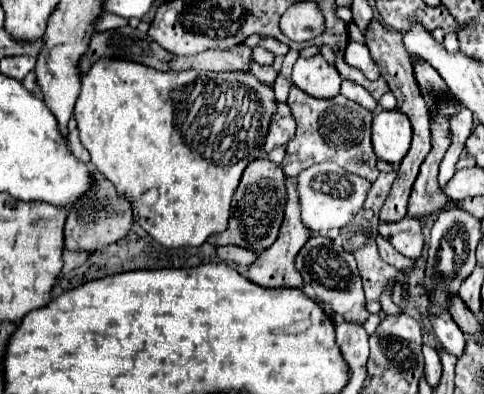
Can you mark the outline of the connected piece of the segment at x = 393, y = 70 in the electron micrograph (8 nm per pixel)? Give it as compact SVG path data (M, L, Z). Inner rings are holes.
M372 22L366 30L366 46L374 58L374 62L378 64L380 68L380 76L386 80L390 92L396 96L398 100L398 106L396 110L404 112L408 118L410 118L410 124L412 124L412 146L408 150L408 154L404 156L404 160L400 162L400 168L398 168L398 178L394 180L392 184L392 190L390 190L390 196L386 198L384 206L382 206L382 212L380 212L380 220L402 220L406 216L406 206L408 206L408 198L410 198L410 190L412 190L412 184L418 176L418 168L422 164L422 160L426 158L426 154L430 152L430 114L428 114L428 106L420 94L420 88L418 88L418 82L414 78L414 60L412 56L406 52L404 48L404 42L402 42L402 34L394 32L394 30L386 30L380 22Z

